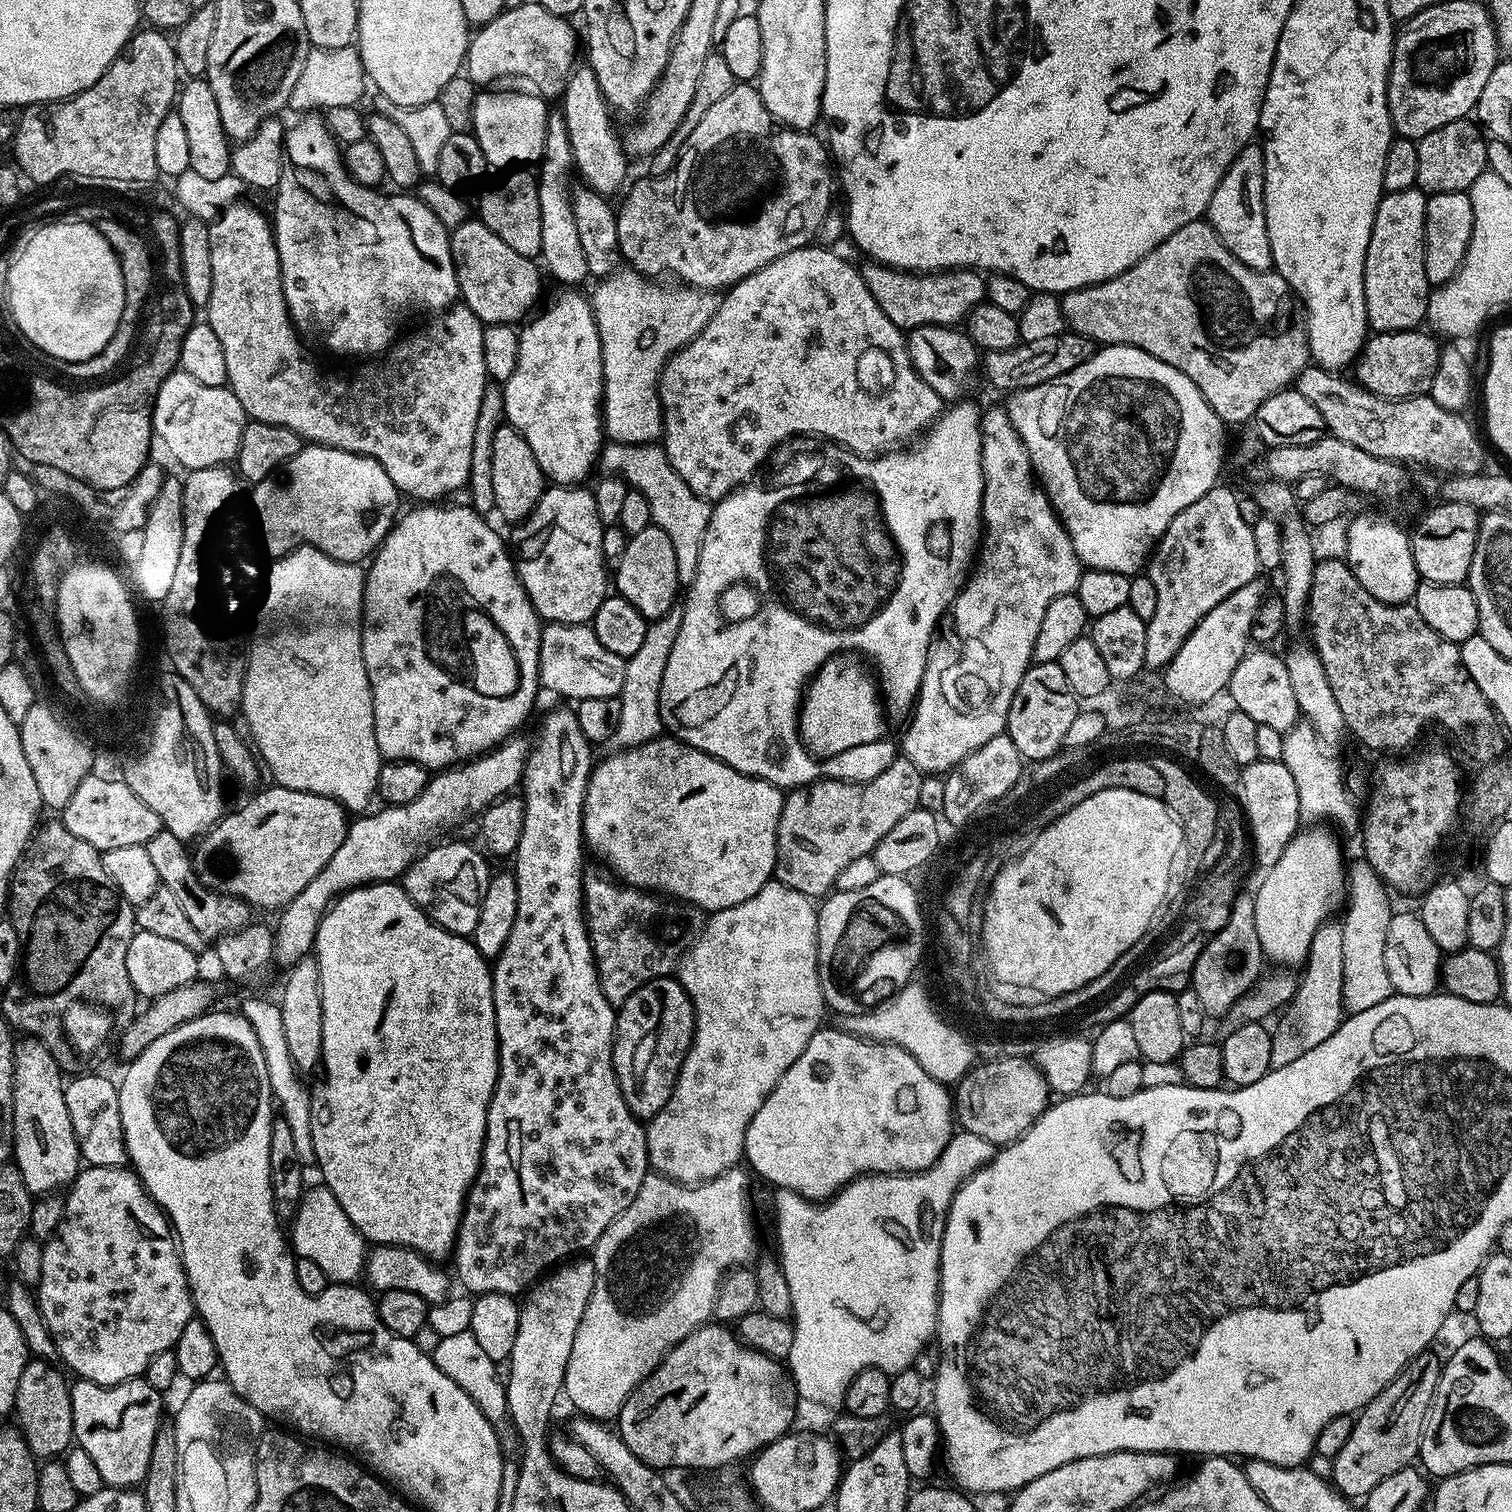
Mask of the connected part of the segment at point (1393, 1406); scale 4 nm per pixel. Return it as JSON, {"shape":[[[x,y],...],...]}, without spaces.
{"shape":[[[1429,1350],[1414,1357],[1365,1408],[1360,1409],[1350,1430],[1350,1439],[1330,1462],[1330,1480],[1341,1496],[1365,1497],[1382,1478],[1390,1478],[1419,1457],[1424,1422],[1440,1381],[1442,1360],[1434,1352]]]}

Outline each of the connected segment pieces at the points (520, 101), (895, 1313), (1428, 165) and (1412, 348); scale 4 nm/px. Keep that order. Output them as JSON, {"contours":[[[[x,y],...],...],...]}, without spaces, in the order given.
{"contours":[[[[488,90],[476,93],[480,104],[474,102],[472,132],[482,148],[488,148],[488,152],[504,152],[500,160],[492,156],[493,169],[508,170],[513,166],[532,166],[541,159],[550,108],[549,105],[544,105],[547,104],[545,97],[527,91],[520,90],[517,96],[491,96]]],[[[957,1131],[950,1138],[946,1150],[937,1158],[931,1168],[923,1172],[907,1174],[869,1174],[857,1176],[845,1188],[840,1189],[830,1200],[813,1202],[793,1192],[777,1191],[776,1196],[776,1244],[780,1247],[778,1263],[784,1271],[786,1282],[792,1295],[792,1316],[796,1330],[796,1347],[794,1361],[794,1383],[796,1395],[801,1401],[809,1400],[812,1404],[821,1404],[824,1408],[839,1409],[844,1402],[844,1395],[854,1382],[854,1378],[862,1370],[877,1368],[889,1374],[895,1374],[912,1367],[912,1363],[925,1351],[927,1340],[931,1341],[936,1334],[936,1311],[940,1305],[940,1247],[944,1223],[952,1205],[952,1196],[965,1180],[969,1180],[980,1168],[984,1168],[997,1154],[997,1145],[986,1142],[986,1138],[978,1138],[978,1134]]],[[[1471,119],[1446,122],[1446,126],[1438,126],[1438,130],[1430,130],[1430,134],[1421,136],[1418,141],[1416,187],[1425,194],[1467,192],[1487,168],[1488,140],[1481,125]]],[[[1421,329],[1382,332],[1371,335],[1354,362],[1357,383],[1376,396],[1400,400],[1427,395],[1433,386],[1440,361],[1441,345]]]]}

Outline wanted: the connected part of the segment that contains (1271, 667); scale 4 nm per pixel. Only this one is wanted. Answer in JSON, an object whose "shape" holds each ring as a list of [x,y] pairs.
{"shape":[[[1249,650],[1244,653],[1242,662],[1234,666],[1234,674],[1230,678],[1226,692],[1232,695],[1235,711],[1250,714],[1256,724],[1271,726],[1279,732],[1289,732],[1301,719],[1298,698],[1294,698],[1294,690],[1290,683],[1290,670],[1284,664],[1284,656],[1268,652],[1272,650]]]}

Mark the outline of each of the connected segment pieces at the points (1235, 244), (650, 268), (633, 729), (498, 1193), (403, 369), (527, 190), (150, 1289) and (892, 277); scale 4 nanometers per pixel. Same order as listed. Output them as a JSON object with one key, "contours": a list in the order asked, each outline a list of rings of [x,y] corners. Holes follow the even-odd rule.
{"contours":[[[[1249,142],[1236,155],[1236,161],[1228,167],[1222,182],[1218,182],[1218,190],[1214,190],[1214,194],[1210,198],[1206,219],[1218,234],[1220,241],[1236,255],[1238,262],[1259,272],[1269,271],[1273,267],[1270,238],[1266,230],[1266,214],[1264,213],[1264,150],[1259,143]]],[[[738,82],[730,90],[730,94],[725,94],[719,102],[714,102],[710,110],[706,110],[702,122],[694,126],[690,138],[680,151],[680,157],[676,159],[676,167],[670,169],[664,176],[645,175],[645,180],[636,180],[632,184],[632,189],[628,192],[628,197],[621,202],[620,208],[616,212],[616,222],[618,230],[618,246],[623,263],[631,271],[641,272],[649,278],[660,278],[665,272],[668,276],[677,276],[679,283],[684,286],[691,286],[701,290],[727,290],[739,280],[744,280],[750,274],[762,270],[770,262],[782,258],[782,254],[790,254],[790,250],[809,247],[813,243],[815,236],[821,235],[824,220],[828,217],[832,204],[832,184],[834,188],[834,172],[830,167],[830,152],[825,141],[820,140],[808,130],[797,130],[781,126],[772,119],[770,110],[760,97],[760,89],[752,82]]],[[[673,606],[662,618],[651,621],[646,630],[646,638],[642,638],[642,646],[627,657],[624,669],[626,678],[622,682],[620,701],[622,702],[622,722],[618,722],[618,730],[614,730],[610,741],[616,750],[633,748],[645,744],[661,735],[660,723],[660,691],[662,690],[662,674],[666,674],[666,662],[670,662],[670,650],[674,650],[674,638],[678,638],[678,630],[682,630],[683,607]]],[[[571,707],[552,708],[540,724],[540,733],[536,741],[531,741],[528,761],[524,767],[522,781],[522,799],[524,802],[524,822],[522,838],[514,853],[516,868],[514,875],[518,886],[518,914],[514,914],[514,930],[506,938],[506,946],[495,957],[492,968],[492,993],[494,994],[494,1014],[496,1015],[496,1033],[500,1043],[500,1069],[496,1079],[496,1089],[488,1107],[486,1134],[484,1135],[484,1157],[480,1159],[480,1172],[476,1175],[468,1199],[464,1202],[464,1212],[460,1215],[460,1228],[456,1231],[456,1276],[466,1291],[476,1296],[486,1294],[506,1294],[519,1297],[519,1292],[531,1289],[553,1266],[575,1257],[585,1248],[591,1249],[596,1239],[608,1229],[610,1222],[617,1220],[630,1206],[638,1194],[644,1177],[649,1175],[648,1138],[646,1128],[636,1115],[626,1106],[622,1090],[618,1086],[616,1072],[612,1068],[612,1042],[616,1039],[617,1009],[602,994],[600,976],[596,972],[596,959],[592,953],[592,943],[588,937],[588,926],[584,922],[584,799],[588,789],[588,779],[592,776],[594,759],[593,745],[589,744],[586,734],[578,727],[578,718]]],[[[237,202],[225,208],[215,220],[209,223],[210,230],[210,266],[214,270],[214,286],[210,286],[210,298],[206,309],[206,322],[218,334],[218,342],[222,342],[222,351],[226,358],[226,374],[228,375],[227,387],[242,402],[242,410],[245,417],[258,422],[270,422],[274,426],[286,426],[294,430],[294,434],[300,436],[301,441],[308,444],[321,444],[327,448],[337,448],[353,452],[359,456],[374,458],[390,474],[390,482],[394,482],[397,493],[413,496],[416,502],[436,502],[439,496],[448,496],[467,485],[470,478],[470,462],[474,454],[474,426],[478,422],[478,406],[484,397],[484,389],[489,387],[488,371],[486,370],[486,358],[482,354],[482,338],[485,325],[481,324],[476,315],[463,303],[457,302],[451,308],[433,315],[429,324],[421,326],[417,332],[409,336],[401,335],[393,343],[387,352],[383,353],[375,362],[364,362],[353,376],[332,376],[324,384],[324,376],[316,369],[316,364],[308,360],[308,352],[303,348],[301,337],[292,325],[292,319],[288,316],[288,307],[284,301],[282,290],[282,278],[280,277],[280,259],[276,249],[276,237],[272,234],[272,226],[267,215],[264,216],[256,208],[251,208],[245,202]],[[460,372],[473,372],[476,380],[460,380]]],[[[508,170],[480,196],[478,219],[482,221],[506,246],[518,250],[523,256],[539,257],[542,246],[542,223],[539,209],[537,177],[528,170]]],[[[85,1167],[76,1173],[76,1178],[67,1189],[63,1201],[64,1217],[60,1219],[58,1230],[42,1244],[44,1247],[42,1274],[39,1284],[34,1289],[36,1303],[39,1304],[42,1318],[54,1338],[59,1359],[61,1361],[64,1359],[77,1372],[75,1375],[79,1379],[89,1380],[90,1383],[98,1385],[115,1386],[136,1377],[143,1377],[148,1364],[156,1355],[162,1354],[168,1349],[175,1349],[182,1330],[186,1330],[186,1322],[190,1322],[194,1318],[194,1305],[192,1292],[188,1288],[188,1275],[180,1257],[178,1241],[172,1231],[172,1225],[169,1224],[162,1209],[153,1202],[151,1196],[144,1189],[139,1176],[127,1167]]],[[[868,262],[863,265],[864,281],[874,294],[882,314],[902,330],[922,326],[955,328],[963,325],[968,315],[986,300],[986,280],[979,271],[970,268],[954,268],[947,272],[901,272],[886,264]]]]}

